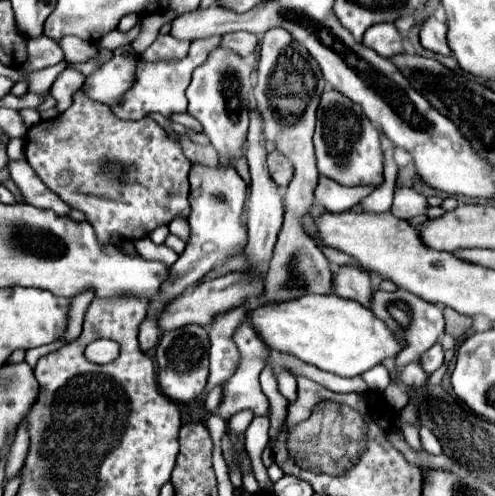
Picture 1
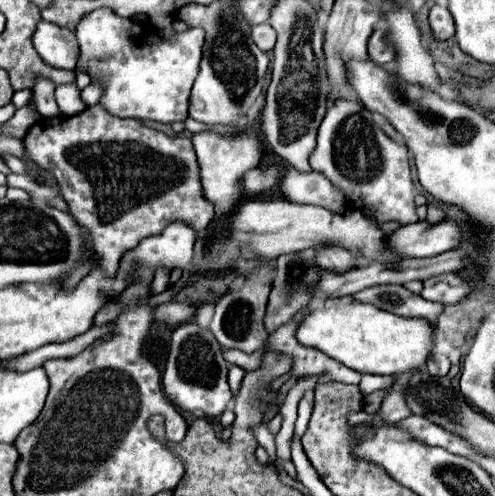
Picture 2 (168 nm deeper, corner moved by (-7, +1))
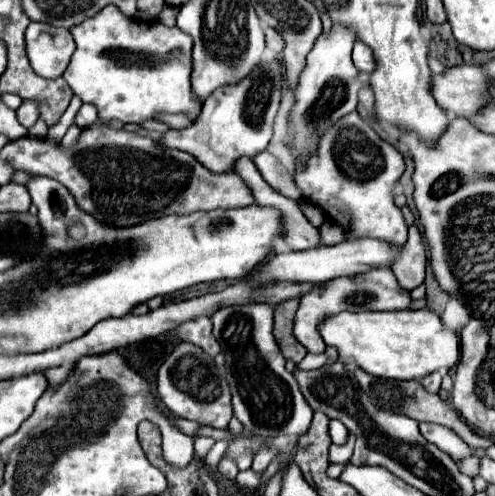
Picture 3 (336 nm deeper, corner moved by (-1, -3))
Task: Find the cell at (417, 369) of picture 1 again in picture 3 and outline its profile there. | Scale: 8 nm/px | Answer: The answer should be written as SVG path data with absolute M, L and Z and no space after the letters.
M349 432L349 438L347 438L345 446L331 444L331 448L329 448L329 460L331 462L347 462L349 456L353 454L353 444L355 444L355 436L353 436L353 432Z

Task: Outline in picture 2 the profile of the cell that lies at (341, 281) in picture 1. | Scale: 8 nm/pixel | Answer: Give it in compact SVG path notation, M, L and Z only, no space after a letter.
M327 246L327 248L315 248L319 260L319 268L323 270L333 270L333 272L347 272L351 268L357 266L355 258L351 252L347 252L345 248L339 246Z

